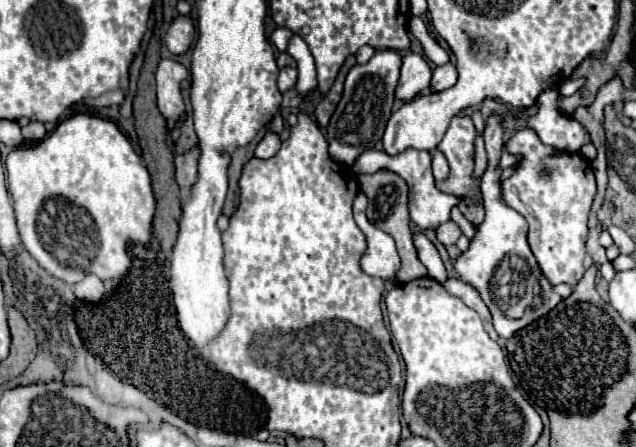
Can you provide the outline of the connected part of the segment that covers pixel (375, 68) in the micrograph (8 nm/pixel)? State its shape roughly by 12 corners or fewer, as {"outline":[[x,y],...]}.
{"outline":[[401,55],[355,65],[327,127],[329,155],[353,165],[381,141]]}

